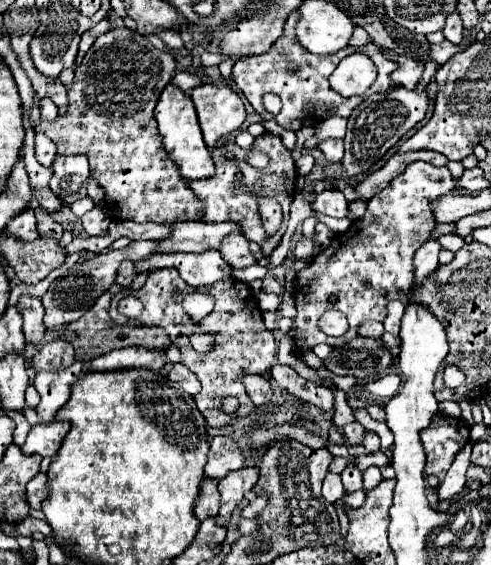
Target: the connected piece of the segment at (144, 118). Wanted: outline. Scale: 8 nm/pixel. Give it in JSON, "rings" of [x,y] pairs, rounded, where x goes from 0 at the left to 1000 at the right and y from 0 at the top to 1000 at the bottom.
{"rings":[[[234,48],[193,69],[189,83],[169,101],[169,112],[153,122],[153,147],[141,158],[141,196],[120,204],[108,218],[79,214],[71,232],[92,235],[112,257],[116,271],[169,271],[181,278],[189,313],[214,338],[214,370],[230,388],[279,391],[279,395],[356,395],[356,391],[405,391],[413,384],[413,363],[405,349],[373,324],[365,299],[332,260],[332,246],[312,207],[312,193],[336,150],[356,133],[356,104],[308,80],[303,69],[267,58],[259,48]]]}

